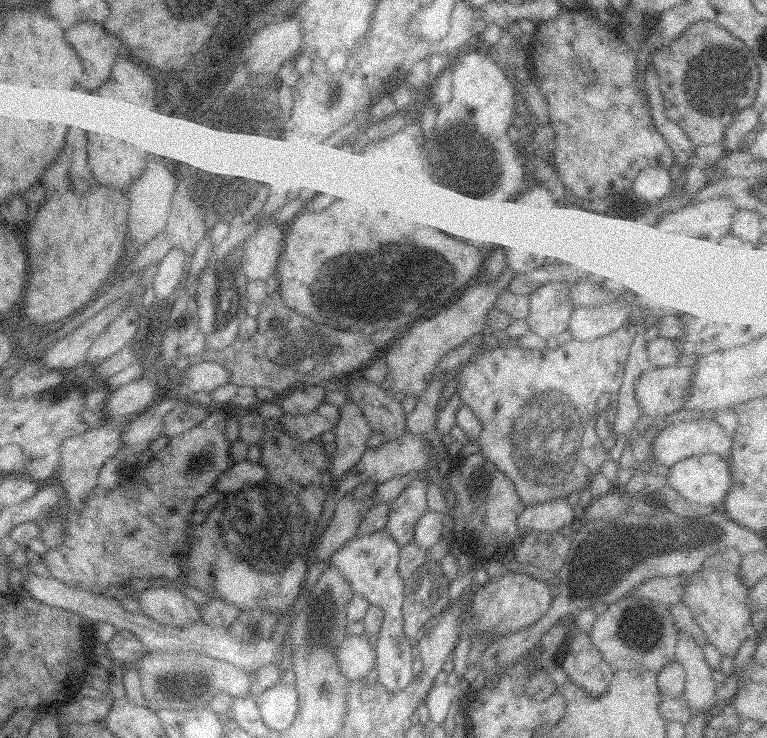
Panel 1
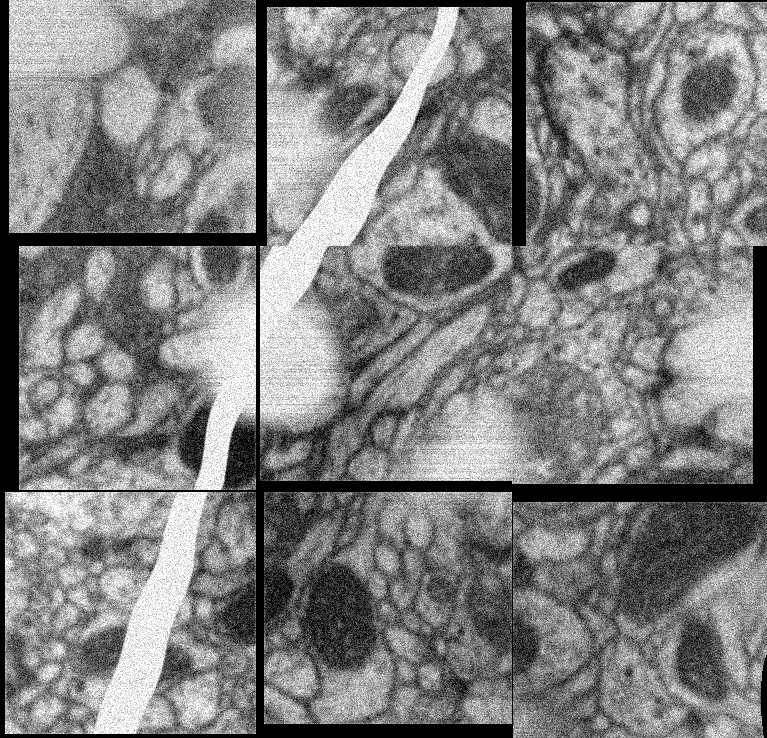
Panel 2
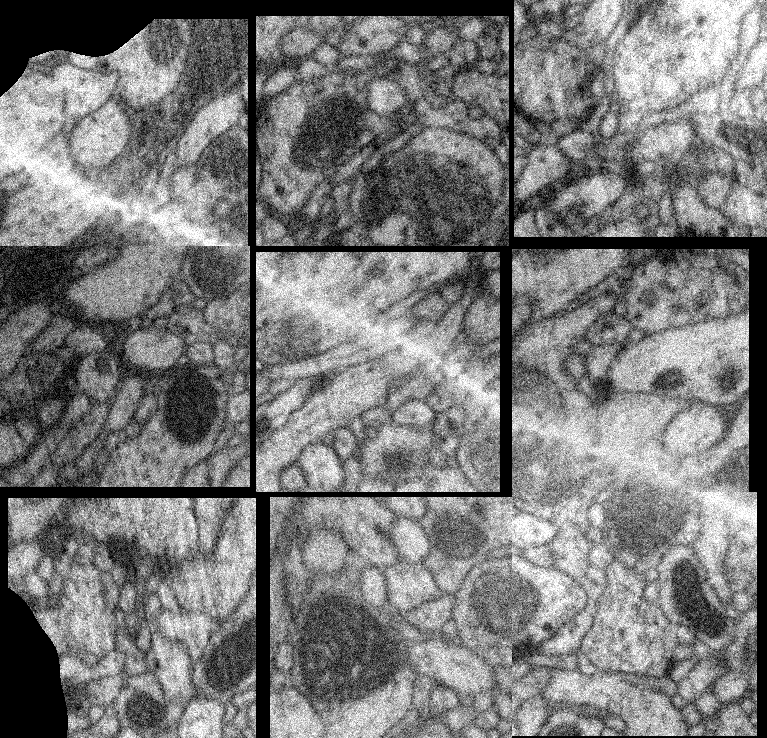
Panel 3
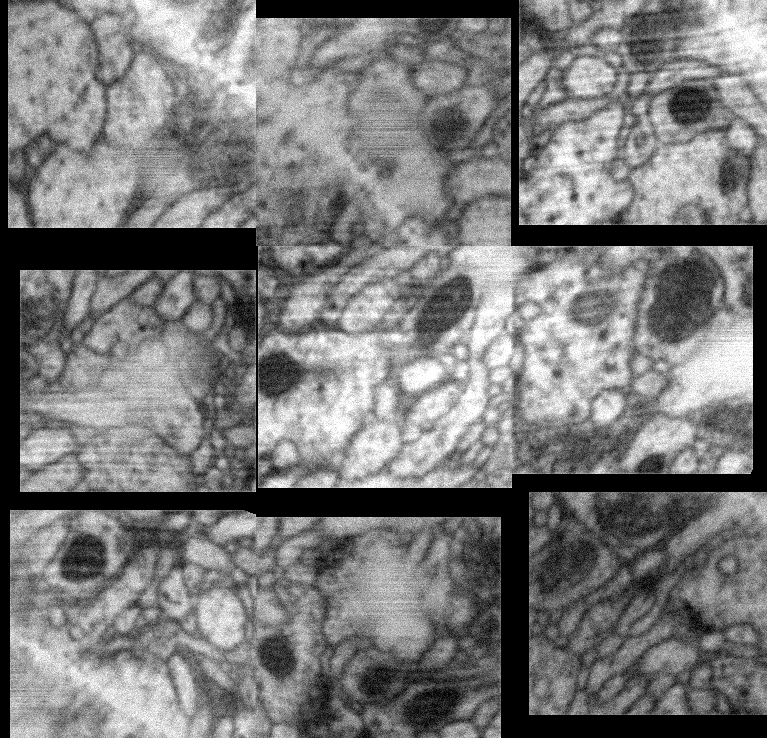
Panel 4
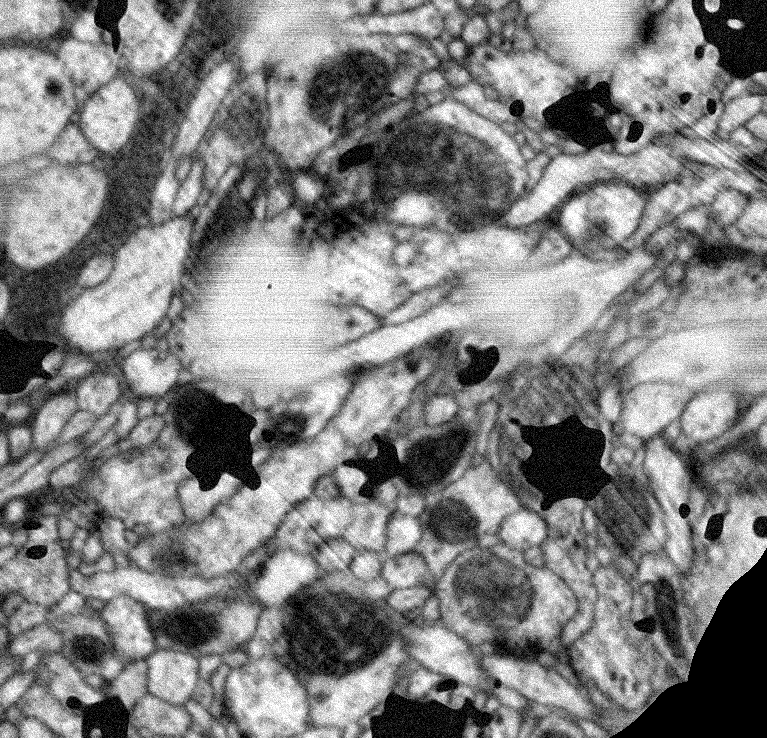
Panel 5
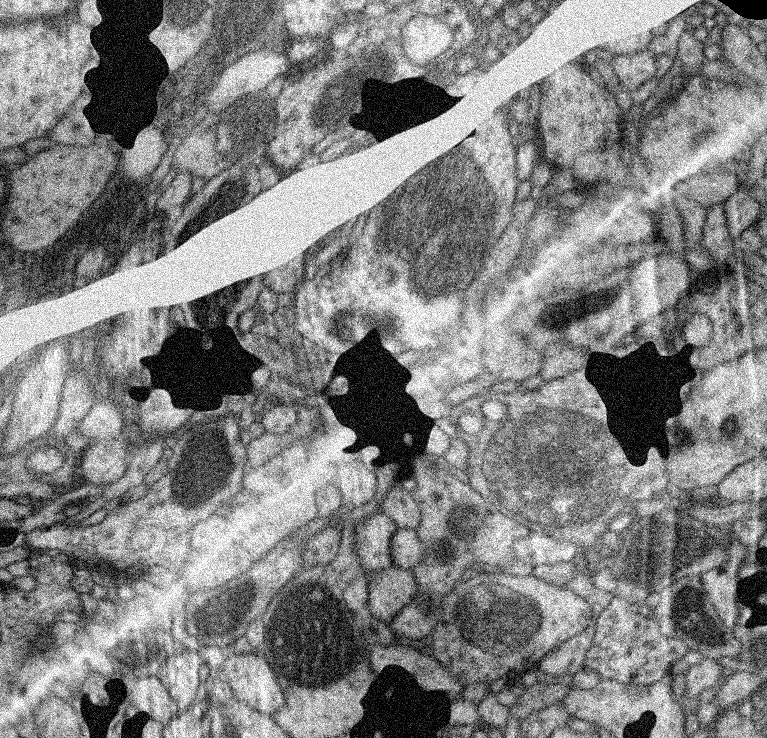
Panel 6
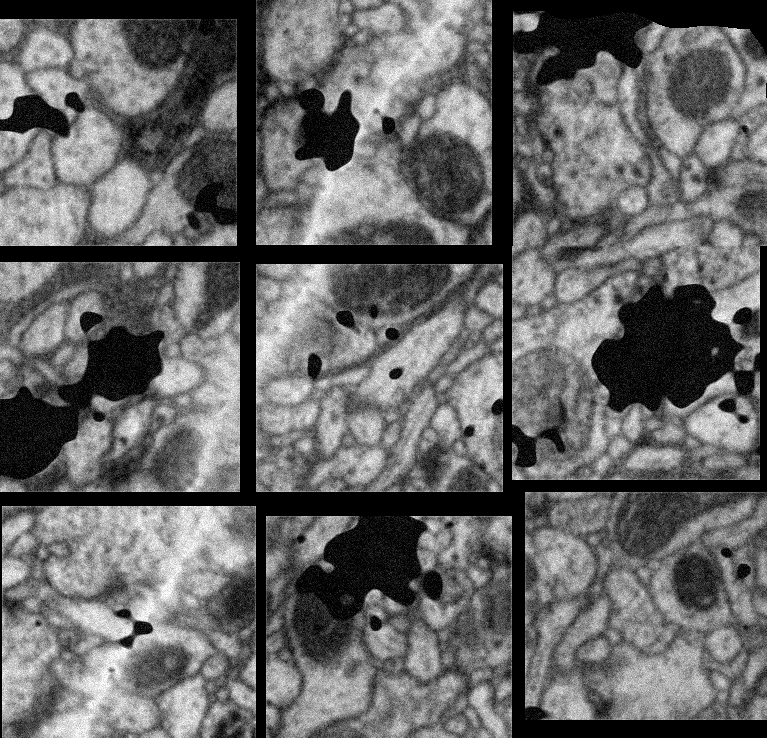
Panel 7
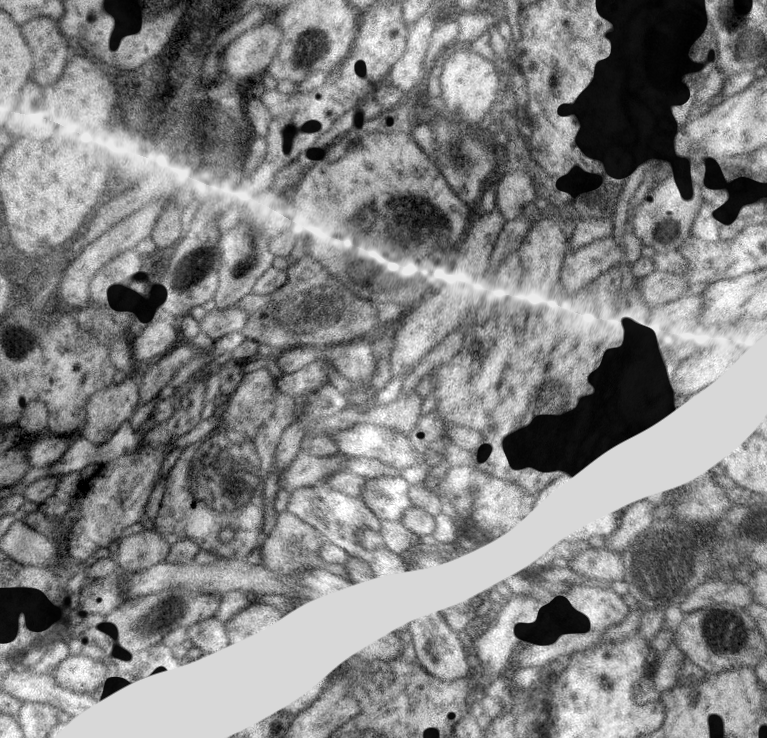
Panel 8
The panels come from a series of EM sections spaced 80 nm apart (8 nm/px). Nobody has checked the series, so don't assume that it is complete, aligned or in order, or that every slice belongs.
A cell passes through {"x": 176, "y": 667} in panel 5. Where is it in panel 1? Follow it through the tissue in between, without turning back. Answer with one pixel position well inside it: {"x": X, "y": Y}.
{"x": 199, "y": 735}

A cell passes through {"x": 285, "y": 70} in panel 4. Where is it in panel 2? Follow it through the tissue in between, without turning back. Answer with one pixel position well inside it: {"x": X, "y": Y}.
{"x": 541, "y": 307}

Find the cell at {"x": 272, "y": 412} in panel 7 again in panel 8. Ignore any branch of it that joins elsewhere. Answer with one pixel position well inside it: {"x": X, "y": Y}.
{"x": 303, "y": 383}

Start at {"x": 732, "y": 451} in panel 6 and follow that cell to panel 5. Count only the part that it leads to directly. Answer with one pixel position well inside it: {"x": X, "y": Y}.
{"x": 652, "y": 409}

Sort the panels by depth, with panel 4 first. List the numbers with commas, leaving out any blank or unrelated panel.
4, 8, 1, 7, 2, 6, 3, 5

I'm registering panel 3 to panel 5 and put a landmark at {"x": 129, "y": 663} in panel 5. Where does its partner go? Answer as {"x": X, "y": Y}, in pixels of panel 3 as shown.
{"x": 166, "y": 716}

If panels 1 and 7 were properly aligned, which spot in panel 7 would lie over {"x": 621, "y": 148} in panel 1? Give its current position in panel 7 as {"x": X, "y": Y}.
{"x": 610, "y": 162}

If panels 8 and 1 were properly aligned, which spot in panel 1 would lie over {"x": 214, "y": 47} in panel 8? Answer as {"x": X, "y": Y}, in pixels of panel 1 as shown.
{"x": 254, "y": 38}

